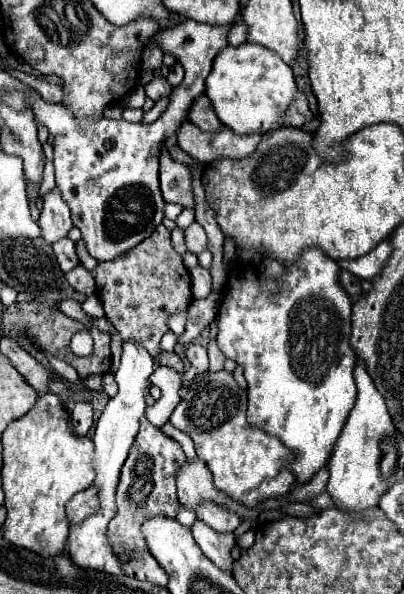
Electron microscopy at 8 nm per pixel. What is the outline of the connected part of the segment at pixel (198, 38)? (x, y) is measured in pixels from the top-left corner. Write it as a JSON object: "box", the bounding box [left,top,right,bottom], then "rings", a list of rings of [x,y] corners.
{"box":[31,21,231,261],"rings":[[[183,21],[177,27],[165,29],[165,31],[157,31],[151,37],[153,45],[159,45],[165,53],[173,55],[185,69],[185,79],[179,87],[173,89],[171,93],[171,101],[167,105],[167,109],[161,113],[161,117],[151,123],[151,125],[143,125],[143,123],[129,123],[125,119],[113,121],[113,119],[99,119],[99,121],[91,121],[87,125],[77,125],[73,113],[69,109],[65,109],[63,105],[55,105],[55,103],[47,103],[41,99],[41,95],[31,89],[31,93],[35,93],[35,117],[47,125],[49,133],[53,135],[53,149],[55,149],[55,183],[57,189],[61,191],[63,201],[69,205],[71,209],[71,219],[73,225],[81,231],[83,241],[87,243],[87,251],[97,259],[97,261],[109,261],[115,259],[117,255],[133,249],[135,245],[139,245],[143,239],[147,239],[155,227],[161,223],[163,219],[163,195],[161,195],[161,187],[159,187],[159,155],[161,155],[161,147],[163,143],[175,135],[179,131],[179,125],[183,121],[187,121],[187,113],[193,105],[193,101],[205,91],[205,79],[211,71],[213,59],[215,55],[227,47],[227,31],[231,25],[205,25],[205,23],[197,23],[197,21]]]}

